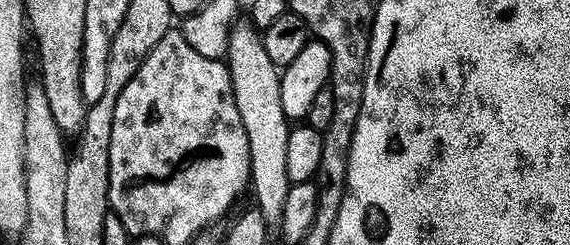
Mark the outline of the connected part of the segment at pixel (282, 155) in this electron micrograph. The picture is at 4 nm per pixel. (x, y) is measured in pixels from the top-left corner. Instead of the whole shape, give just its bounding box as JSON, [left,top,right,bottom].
[225,21,292,229]

